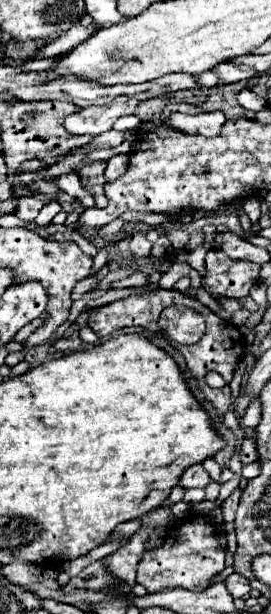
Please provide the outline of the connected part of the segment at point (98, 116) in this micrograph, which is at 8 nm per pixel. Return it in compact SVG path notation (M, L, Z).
M116 97L112 103L102 107L86 107L72 117L66 117L66 129L74 135L100 135L112 129L114 121L124 115L136 115L140 119L152 119L150 109L134 97Z

